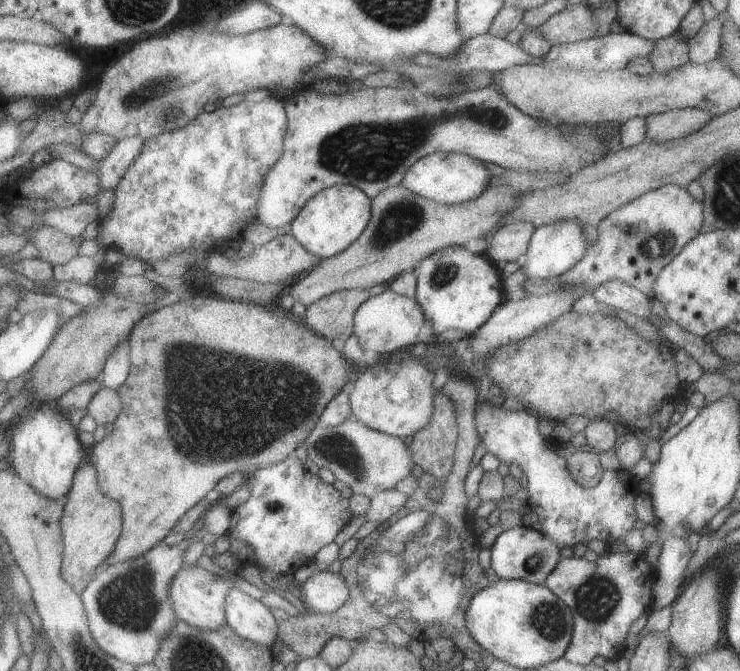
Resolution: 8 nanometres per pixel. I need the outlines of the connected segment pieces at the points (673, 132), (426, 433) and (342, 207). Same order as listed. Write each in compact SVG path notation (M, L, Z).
M671 109L656 115L647 115L644 138L647 141L670 141L697 132L712 114L703 109Z
M442 389L436 396L436 409L433 420L423 430L413 436L413 441L409 444L416 464L440 480L438 486L432 490L431 494L432 499L436 501L442 497L444 480L454 469L456 446L460 437L460 426L458 425L455 405L452 404L452 398L444 392L445 390Z
M335 185L317 193L288 229L299 242L322 259L331 258L347 250L365 232L372 221L372 198L360 188Z

